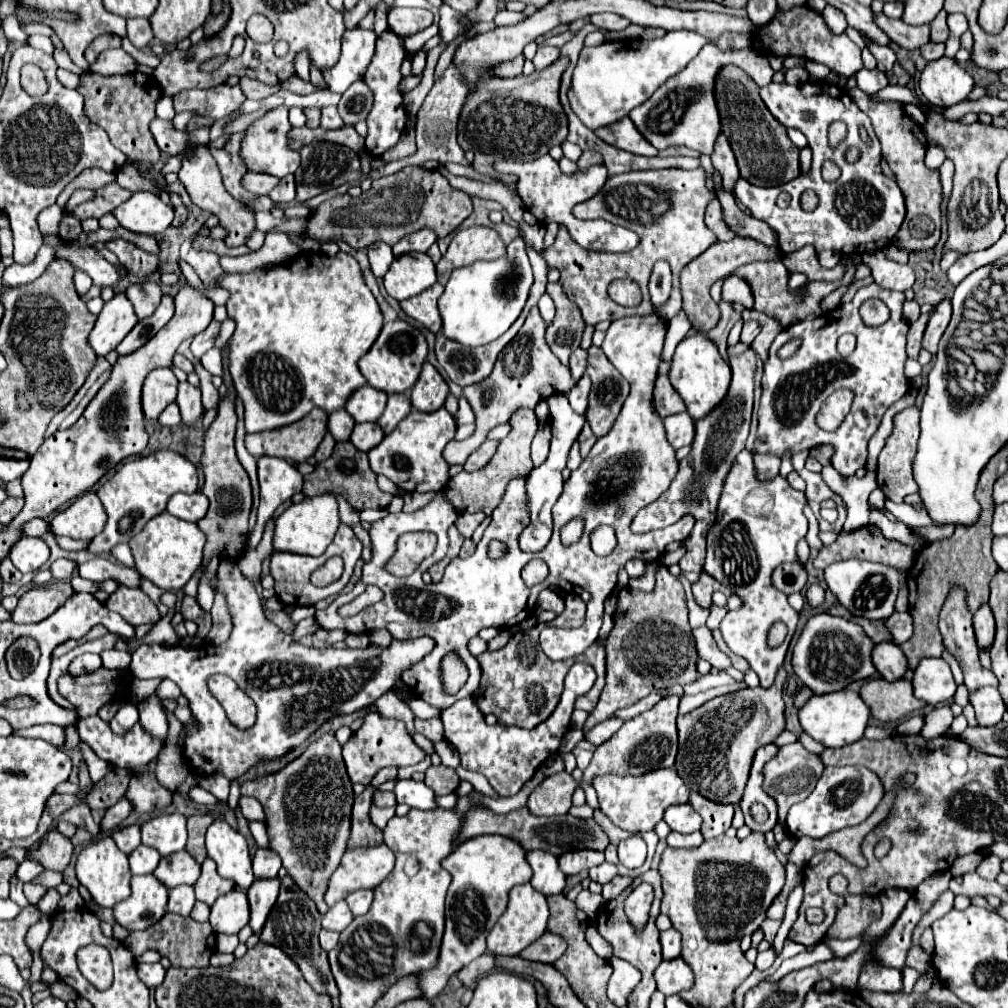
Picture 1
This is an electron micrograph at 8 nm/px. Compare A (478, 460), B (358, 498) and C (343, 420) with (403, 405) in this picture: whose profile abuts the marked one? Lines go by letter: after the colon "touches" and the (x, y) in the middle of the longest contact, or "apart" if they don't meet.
A: apart
B: apart
C: apart

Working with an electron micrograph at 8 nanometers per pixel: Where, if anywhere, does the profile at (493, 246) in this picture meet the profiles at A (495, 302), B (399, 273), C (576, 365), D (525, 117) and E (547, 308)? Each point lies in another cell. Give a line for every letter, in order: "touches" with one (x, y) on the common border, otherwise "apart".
A: touches (475, 262)
B: touches (435, 273)
C: apart
D: apart
E: apart

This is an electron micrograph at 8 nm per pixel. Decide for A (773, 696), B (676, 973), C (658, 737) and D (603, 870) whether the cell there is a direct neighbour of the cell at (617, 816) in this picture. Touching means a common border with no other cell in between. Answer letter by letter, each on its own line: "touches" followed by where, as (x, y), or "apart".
A: touches (682, 779)
B: apart
C: touches (629, 774)
D: apart

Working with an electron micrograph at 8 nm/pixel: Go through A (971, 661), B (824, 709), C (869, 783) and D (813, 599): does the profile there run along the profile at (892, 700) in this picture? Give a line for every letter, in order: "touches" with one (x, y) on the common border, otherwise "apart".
A: apart
B: touches (865, 703)
C: apart
D: apart

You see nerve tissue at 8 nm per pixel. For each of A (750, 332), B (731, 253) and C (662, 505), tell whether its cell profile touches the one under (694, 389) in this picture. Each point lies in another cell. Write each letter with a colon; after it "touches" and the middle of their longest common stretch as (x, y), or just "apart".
A: apart
B: touches (701, 332)
C: touches (723, 396)

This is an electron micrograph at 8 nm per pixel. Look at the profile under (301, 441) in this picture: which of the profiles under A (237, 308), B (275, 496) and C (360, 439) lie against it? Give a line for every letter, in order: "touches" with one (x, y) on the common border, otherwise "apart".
A: touches (291, 422)
B: touches (272, 456)
C: apart

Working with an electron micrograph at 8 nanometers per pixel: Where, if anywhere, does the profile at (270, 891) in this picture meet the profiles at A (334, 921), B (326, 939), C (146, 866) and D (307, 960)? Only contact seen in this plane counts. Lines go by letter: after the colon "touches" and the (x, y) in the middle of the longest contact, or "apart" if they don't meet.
A: apart
B: apart
C: apart
D: touches (271, 908)

